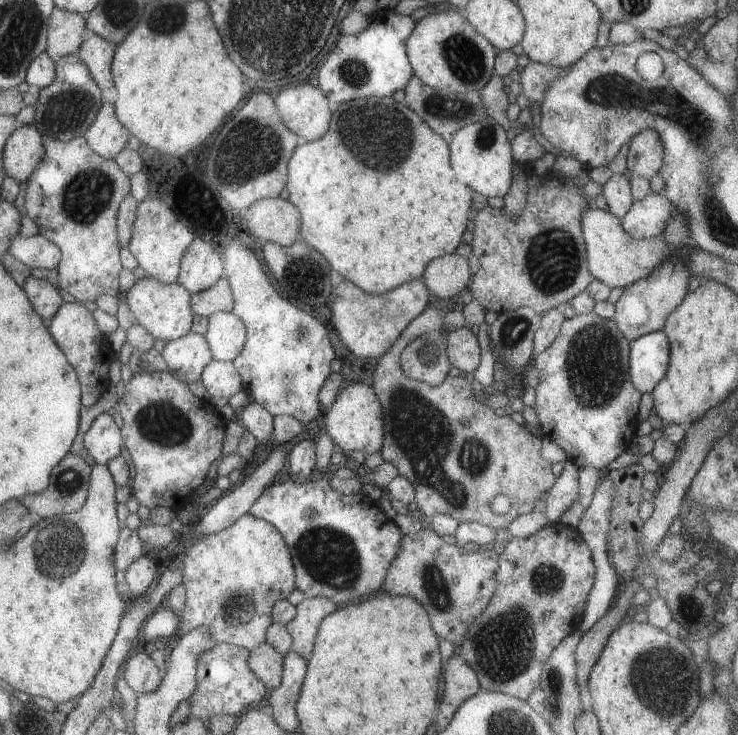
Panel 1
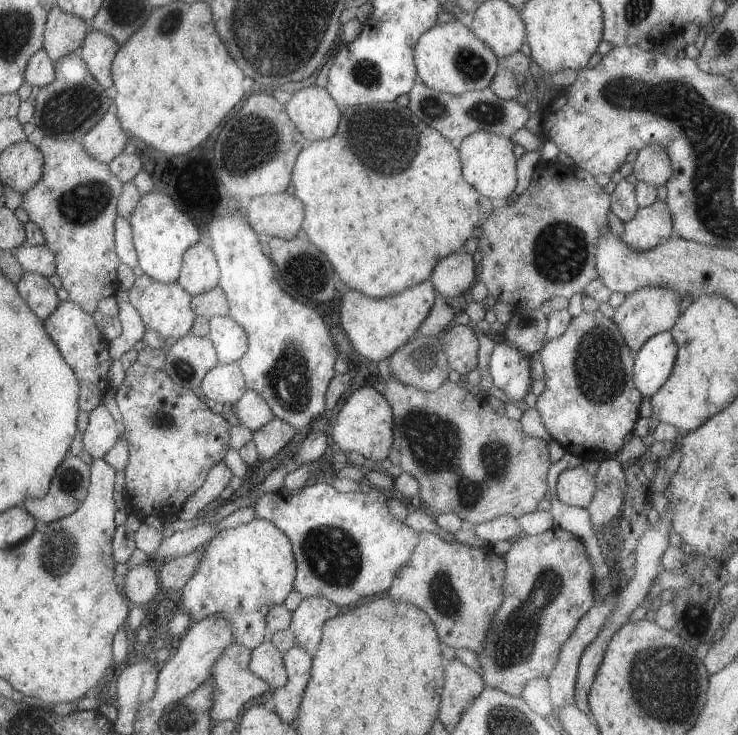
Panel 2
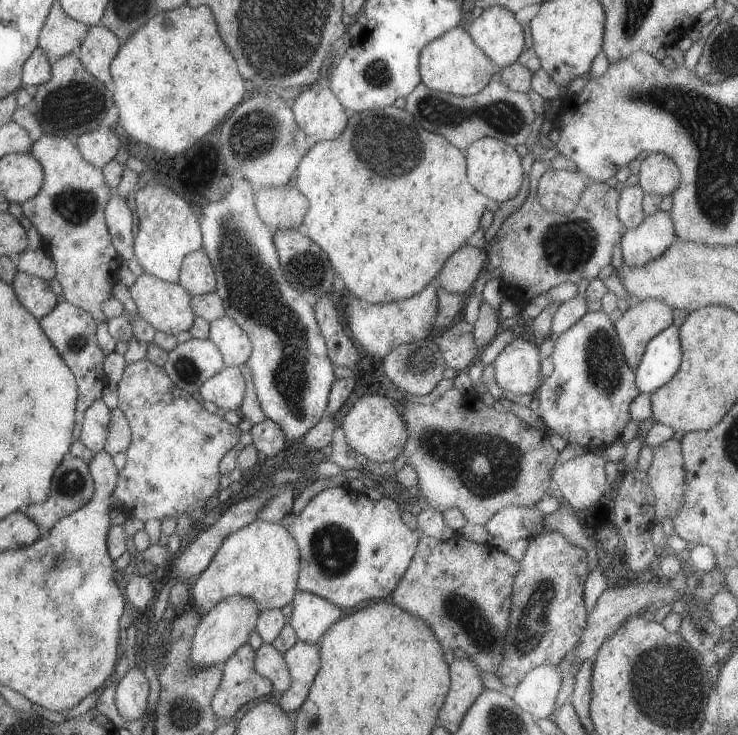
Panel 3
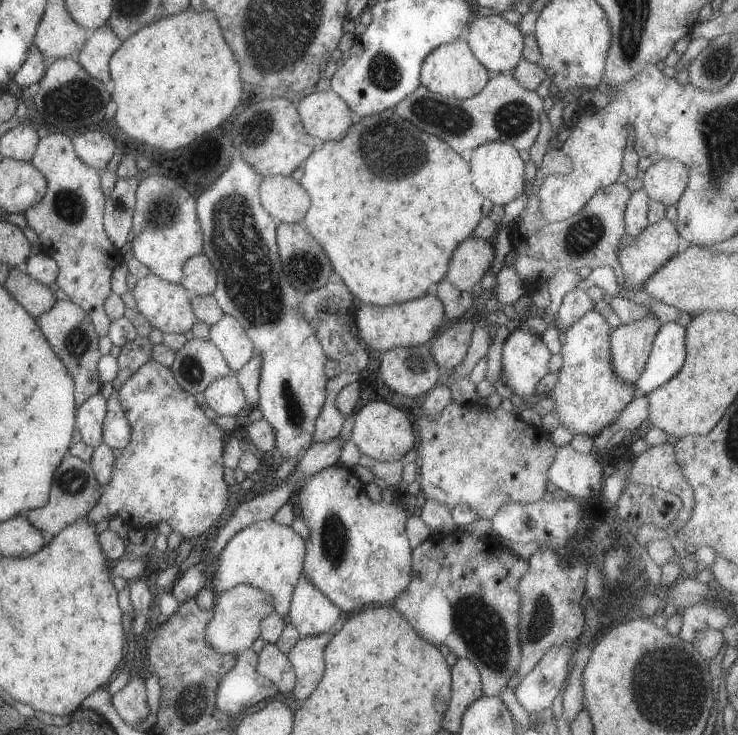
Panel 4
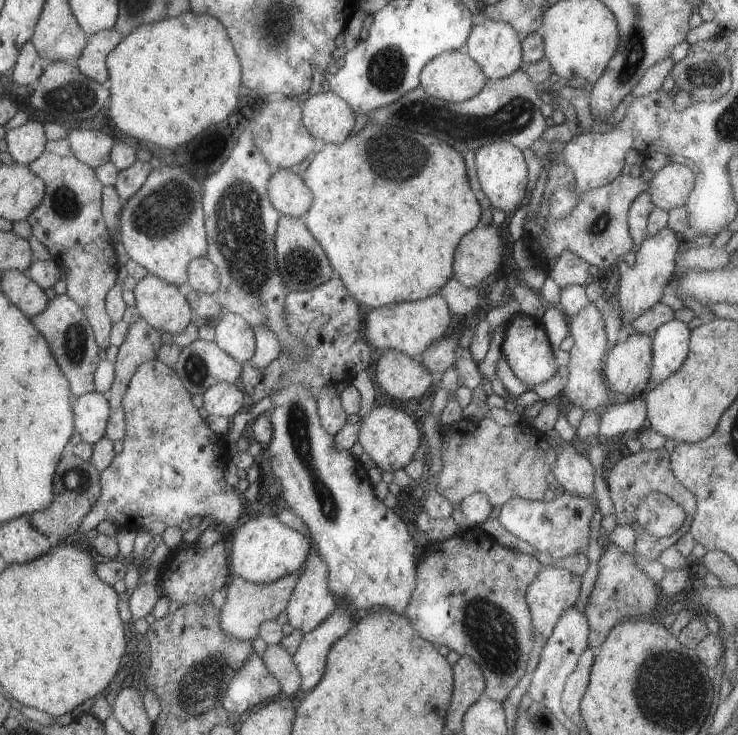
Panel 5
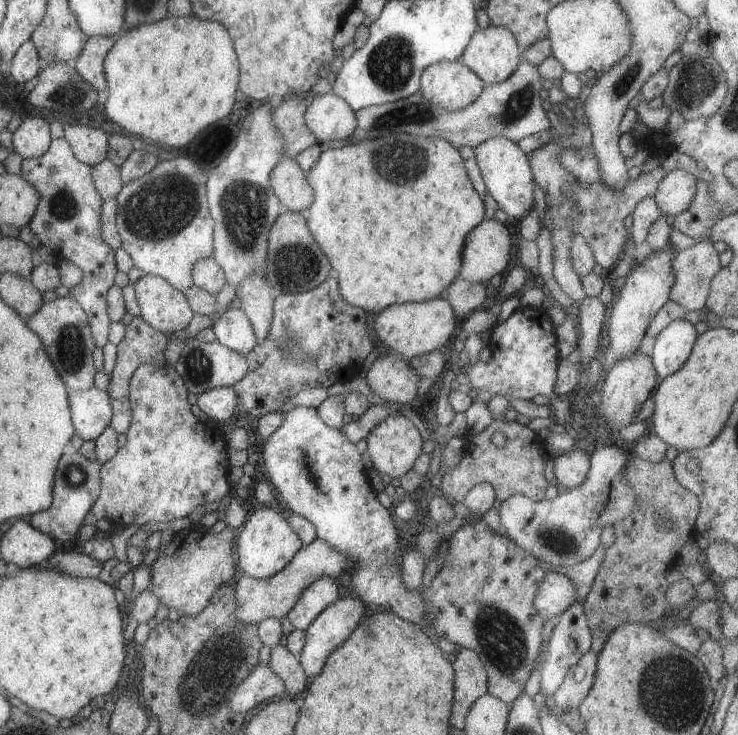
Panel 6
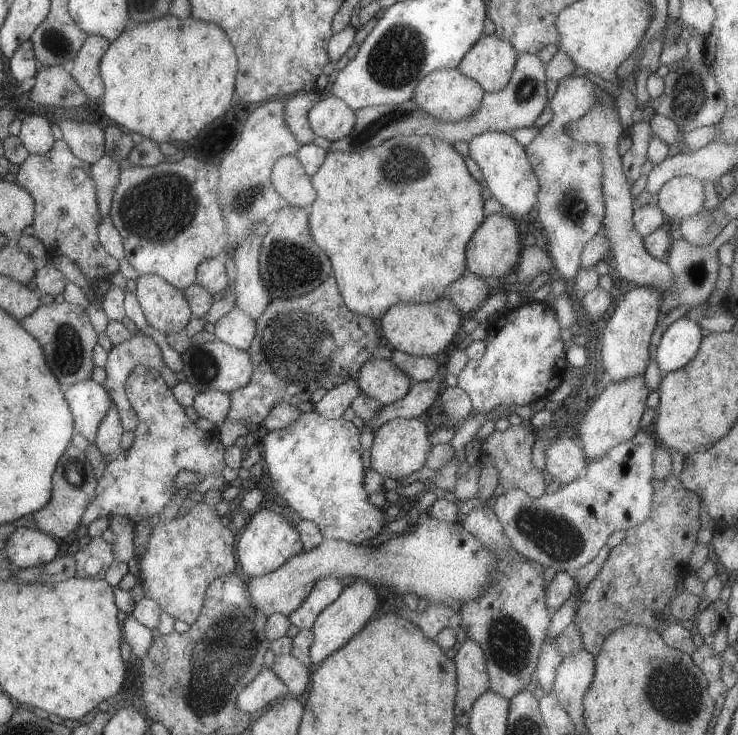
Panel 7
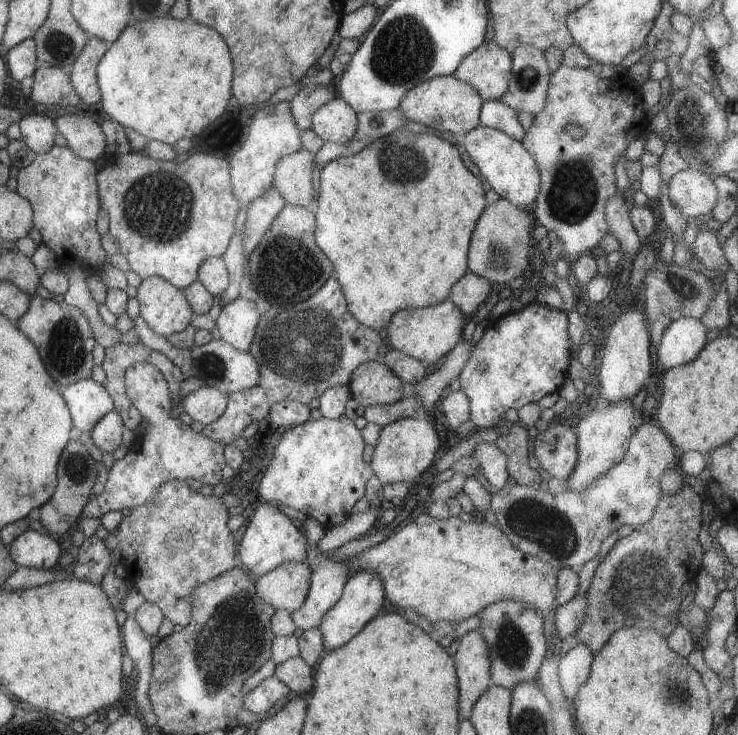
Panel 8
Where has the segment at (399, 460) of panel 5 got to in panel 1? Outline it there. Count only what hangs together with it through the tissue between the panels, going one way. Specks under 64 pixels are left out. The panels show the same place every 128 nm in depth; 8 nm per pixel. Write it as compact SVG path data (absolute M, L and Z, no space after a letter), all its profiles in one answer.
M358 382L344 386L331 408L323 412L323 417L327 434L332 437L336 449L344 454L360 451L366 456L382 449L385 434L383 409L372 387Z

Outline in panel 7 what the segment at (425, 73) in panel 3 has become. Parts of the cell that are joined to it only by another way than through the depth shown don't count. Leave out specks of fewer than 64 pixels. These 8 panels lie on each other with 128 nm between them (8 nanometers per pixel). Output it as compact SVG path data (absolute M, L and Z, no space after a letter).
M459 68L434 70L424 76L417 84L412 102L417 104L418 108L424 110L426 114L434 116L436 120L460 122L460 120L470 118L472 114L478 112L479 106L482 106L483 93L482 86L471 78L466 78Z

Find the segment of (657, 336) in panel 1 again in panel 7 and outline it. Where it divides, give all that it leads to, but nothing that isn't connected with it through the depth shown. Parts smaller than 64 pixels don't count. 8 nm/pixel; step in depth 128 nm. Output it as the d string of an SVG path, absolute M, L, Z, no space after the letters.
M687 316L672 322L662 334L656 360L666 374L686 366L700 350L704 336L698 321Z

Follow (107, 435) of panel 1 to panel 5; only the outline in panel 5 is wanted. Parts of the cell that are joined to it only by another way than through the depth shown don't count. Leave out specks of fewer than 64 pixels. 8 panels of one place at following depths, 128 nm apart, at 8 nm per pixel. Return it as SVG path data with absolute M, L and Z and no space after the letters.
M93 391L78 397L73 414L75 430L80 433L83 442L94 446L105 438L110 406L104 394Z

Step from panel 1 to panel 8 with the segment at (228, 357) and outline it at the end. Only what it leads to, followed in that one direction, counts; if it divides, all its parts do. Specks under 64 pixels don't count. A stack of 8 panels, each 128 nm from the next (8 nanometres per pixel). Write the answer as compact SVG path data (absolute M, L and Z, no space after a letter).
M238 297L215 311L220 336L236 350L250 350L260 322L256 304L244 297Z

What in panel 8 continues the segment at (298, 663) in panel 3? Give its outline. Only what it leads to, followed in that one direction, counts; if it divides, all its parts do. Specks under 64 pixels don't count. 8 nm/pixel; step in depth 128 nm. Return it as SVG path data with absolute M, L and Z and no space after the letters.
M358 570L354 576L348 579L344 587L342 598L322 618L320 630L324 638L324 646L326 652L336 650L340 646L344 646L346 642L350 642L355 634L358 634L367 622L376 618L376 614L380 611L386 600L386 592L384 590L384 582L378 574L370 572L370 570Z

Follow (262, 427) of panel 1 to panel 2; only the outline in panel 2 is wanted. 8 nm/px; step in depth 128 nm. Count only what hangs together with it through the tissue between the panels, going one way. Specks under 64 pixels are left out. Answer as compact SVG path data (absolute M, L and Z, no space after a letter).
M248 388L242 398L234 405L234 413L241 425L247 426L252 432L275 417L270 406L266 404L266 400Z

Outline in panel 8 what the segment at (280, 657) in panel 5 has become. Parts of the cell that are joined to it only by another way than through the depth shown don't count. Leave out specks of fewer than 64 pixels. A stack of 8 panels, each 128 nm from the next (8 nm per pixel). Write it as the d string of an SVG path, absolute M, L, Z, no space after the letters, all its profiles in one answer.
M292 657L284 664L277 664L275 677L291 688L296 694L307 695L314 688L313 667L302 660L302 657Z

